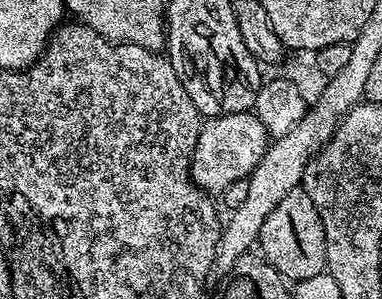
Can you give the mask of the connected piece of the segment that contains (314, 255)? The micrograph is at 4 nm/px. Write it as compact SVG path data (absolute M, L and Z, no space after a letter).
M302 189L286 193L266 221L262 221L262 229L258 240L259 254L268 260L278 274L288 281L299 281L306 277L323 275L326 271L326 241L322 229L322 217L318 217L318 209L314 209L314 201Z

